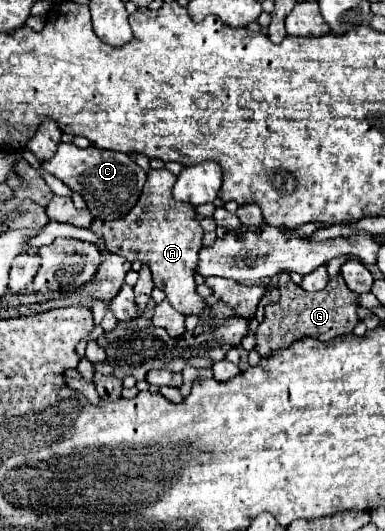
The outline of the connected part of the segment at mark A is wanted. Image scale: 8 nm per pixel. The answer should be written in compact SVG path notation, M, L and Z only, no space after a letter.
M150 169L144 191L142 191L138 203L134 205L134 209L122 219L104 223L102 233L104 233L106 249L110 253L122 255L128 261L138 259L144 265L148 265L150 271L152 271L152 277L154 277L154 285L166 293L166 299L170 301L170 305L176 311L180 311L184 315L194 313L198 317L210 317L208 309L204 307L204 299L200 295L196 295L196 283L194 283L194 271L196 271L194 267L198 263L198 251L202 249L202 233L204 231L196 221L194 207L186 205L186 203L180 203L180 201L174 201L174 197L172 197L174 181L176 181L176 175L172 175L168 169Z

